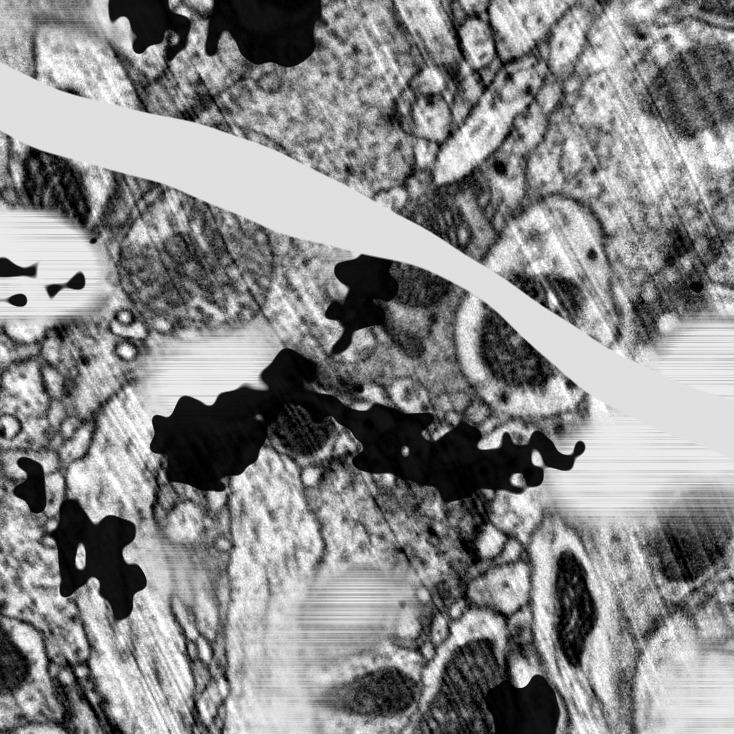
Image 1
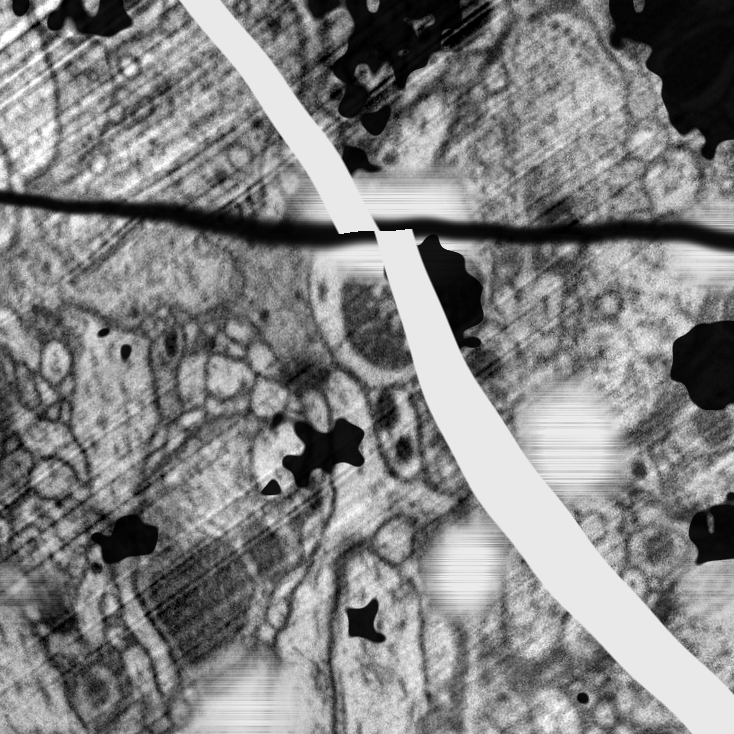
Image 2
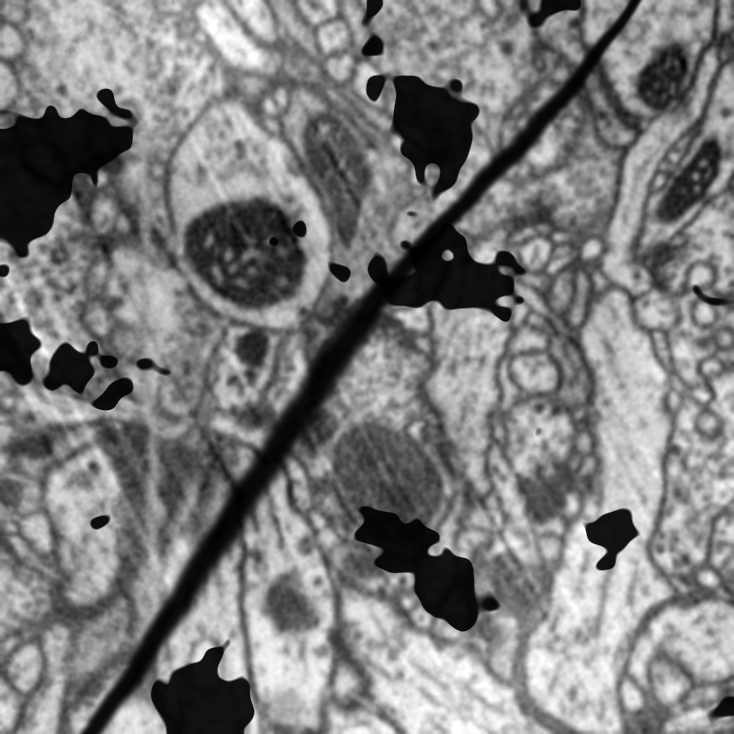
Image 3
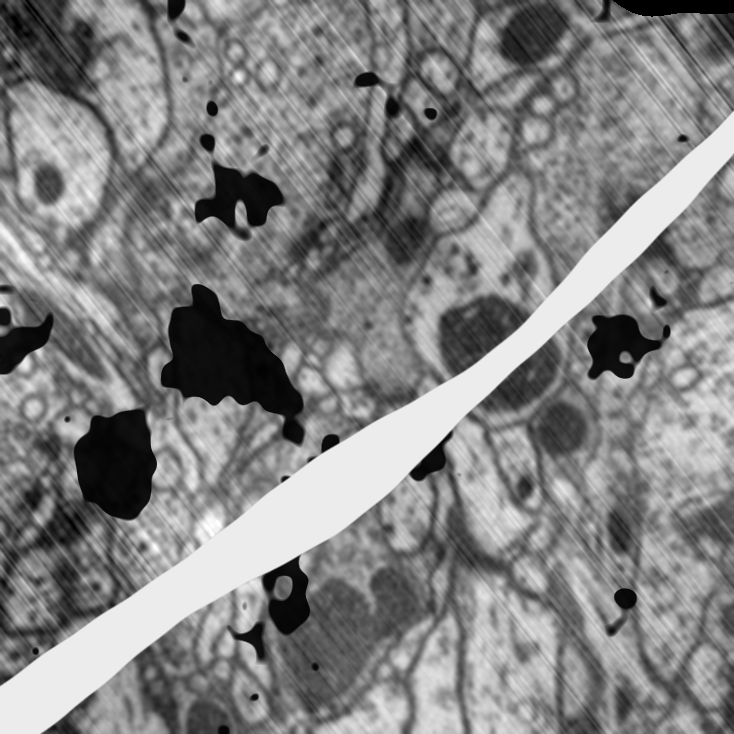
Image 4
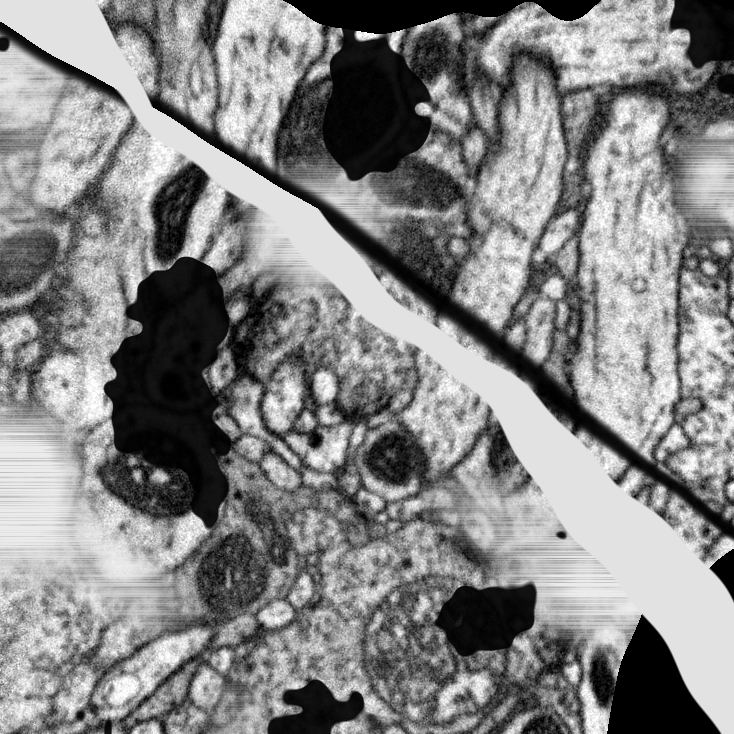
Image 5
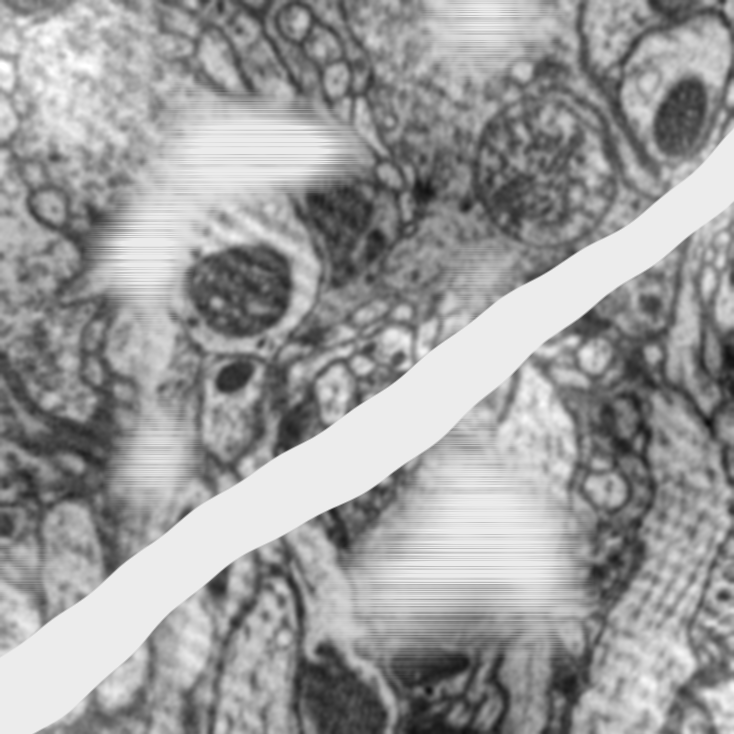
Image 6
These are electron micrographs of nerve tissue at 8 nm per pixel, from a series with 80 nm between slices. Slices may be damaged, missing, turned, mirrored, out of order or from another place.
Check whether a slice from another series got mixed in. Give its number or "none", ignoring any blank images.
none

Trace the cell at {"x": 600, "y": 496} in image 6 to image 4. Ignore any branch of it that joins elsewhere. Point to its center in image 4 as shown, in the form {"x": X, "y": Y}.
{"x": 163, "y": 471}

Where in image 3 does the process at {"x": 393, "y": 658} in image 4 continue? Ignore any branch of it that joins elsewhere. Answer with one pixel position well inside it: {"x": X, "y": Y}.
{"x": 301, "y": 486}

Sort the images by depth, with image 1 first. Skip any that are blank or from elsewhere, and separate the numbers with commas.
1, 5, 6, 3, 2, 4

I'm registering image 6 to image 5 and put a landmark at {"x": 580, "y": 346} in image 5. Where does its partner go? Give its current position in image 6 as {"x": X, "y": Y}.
{"x": 629, "y": 552}

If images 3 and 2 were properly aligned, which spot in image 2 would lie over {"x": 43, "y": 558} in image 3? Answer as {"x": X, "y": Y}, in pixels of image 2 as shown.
{"x": 581, "y": 645}

